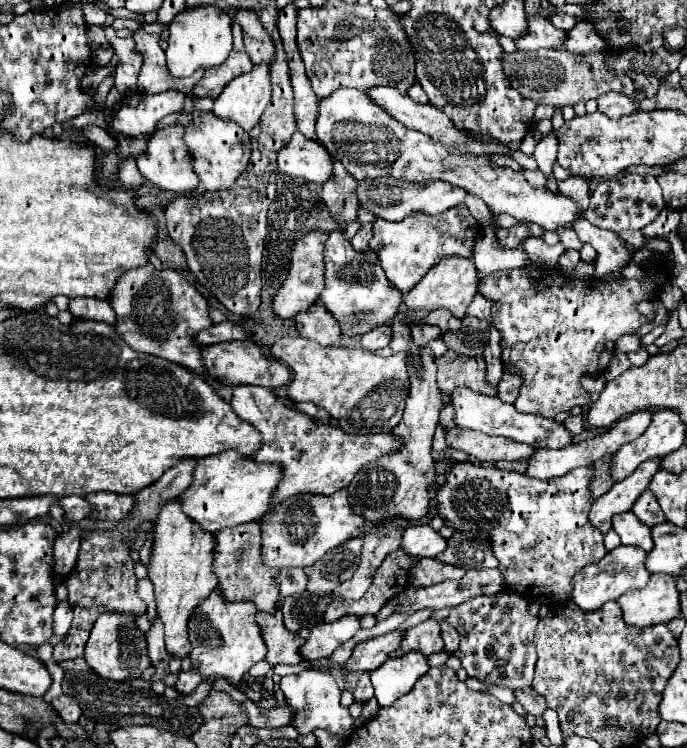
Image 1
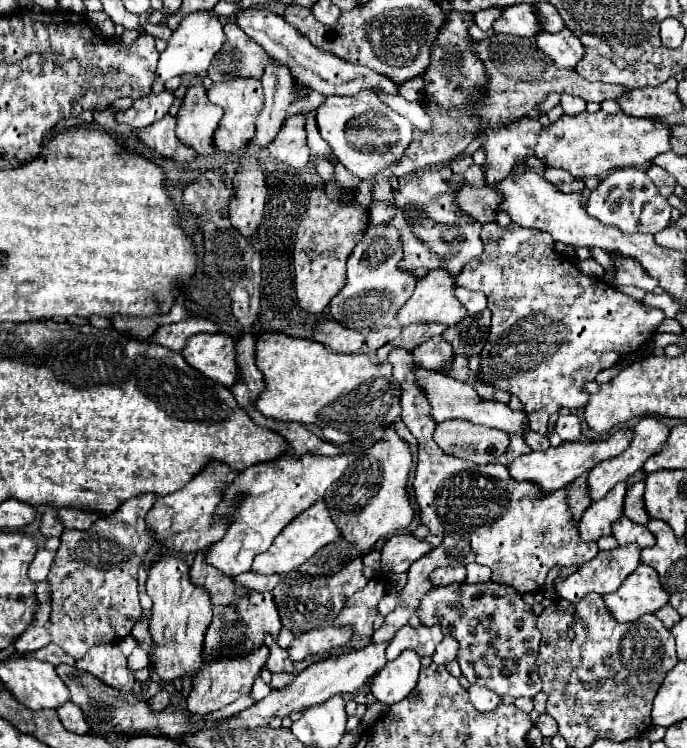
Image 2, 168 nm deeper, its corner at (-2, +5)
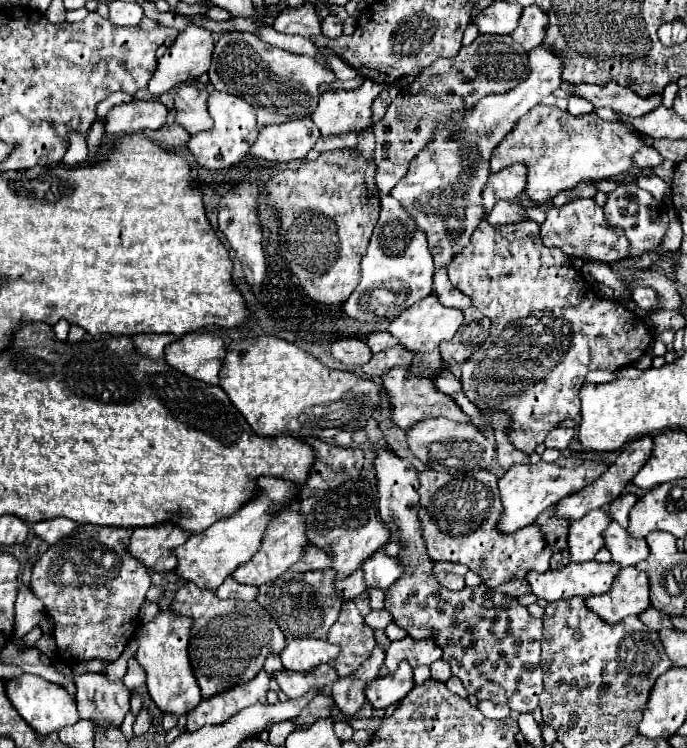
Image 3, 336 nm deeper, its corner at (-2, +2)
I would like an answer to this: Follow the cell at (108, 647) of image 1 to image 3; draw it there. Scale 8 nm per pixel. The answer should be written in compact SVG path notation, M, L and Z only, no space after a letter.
M86 672L74 678L76 682L76 702L78 702L78 712L80 718L92 720L98 726L120 726L126 712L130 710L130 690L124 686L122 680L108 680L104 672Z

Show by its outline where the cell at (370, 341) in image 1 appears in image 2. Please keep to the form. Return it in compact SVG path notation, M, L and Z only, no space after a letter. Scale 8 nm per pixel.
M400 329L372 331L372 333L366 337L366 347L368 347L368 351L376 351L376 349L380 349L380 347L382 347L382 345L386 345L388 341L392 341L398 333L400 333Z

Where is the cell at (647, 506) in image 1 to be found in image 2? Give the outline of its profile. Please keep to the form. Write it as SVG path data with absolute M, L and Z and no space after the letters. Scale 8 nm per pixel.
M634 483L628 487L626 491L626 497L624 497L624 515L628 519L632 519L634 523L640 523L640 525L646 525L650 521L646 509L644 509L644 503L642 503L642 495L644 495L644 483Z

